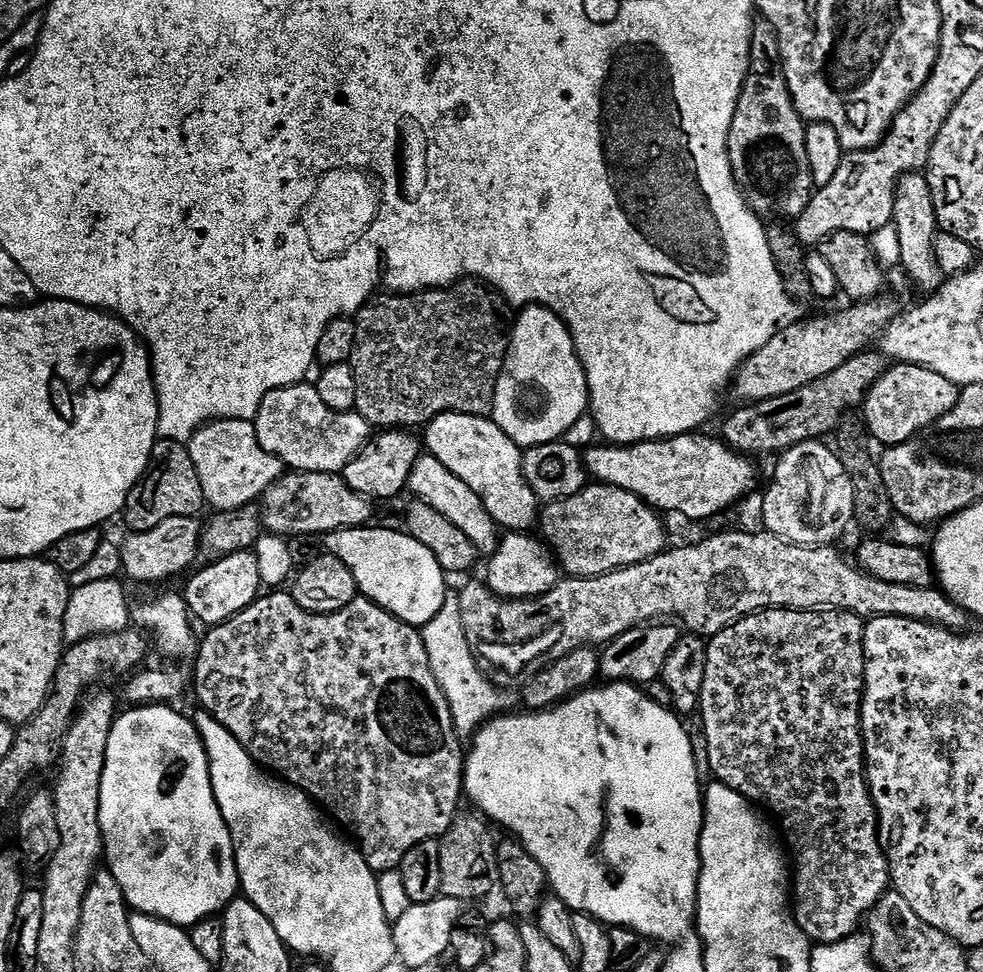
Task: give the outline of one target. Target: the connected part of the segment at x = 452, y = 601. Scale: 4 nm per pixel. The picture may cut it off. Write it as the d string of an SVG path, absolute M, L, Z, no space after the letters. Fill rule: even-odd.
M448 594L446 596L445 604L440 612L422 628L422 635L430 662L430 670L450 706L452 721L460 737L475 737L485 724L495 720L497 716L515 709L512 707L518 704L517 693L515 696L512 693L515 691L501 690L493 684L486 675L485 669L481 667L472 653L472 647L466 638L466 630L462 626L459 595Z

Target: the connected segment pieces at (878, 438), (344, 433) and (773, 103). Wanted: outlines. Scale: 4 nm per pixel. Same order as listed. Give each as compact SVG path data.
M893 363L864 399L862 424L867 434L878 445L905 444L925 428L941 420L958 402L960 388L954 382L942 378L929 368L917 364Z
M308 382L291 384L289 388L279 388L266 394L254 423L262 450L274 454L289 469L297 472L343 473L347 464L364 449L374 432L372 425L366 422L366 418L359 416L355 410L351 412L330 410L330 406L322 402L322 397L318 395L315 386Z
M760 18L752 26L752 50L748 77L742 88L734 122L728 135L728 157L732 173L749 208L761 218L776 216L777 221L792 222L810 206L816 183L810 170L810 157L806 155L806 121L798 114L786 82L778 34L769 20Z

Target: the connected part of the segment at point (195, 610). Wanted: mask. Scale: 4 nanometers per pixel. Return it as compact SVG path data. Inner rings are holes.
M251 551L235 552L229 556L223 556L221 560L205 563L203 566L205 568L201 572L193 571L187 577L188 585L182 589L182 595L188 603L189 613L199 623L201 620L204 626L225 624L227 620L249 608L261 595L262 585L258 574L258 562Z

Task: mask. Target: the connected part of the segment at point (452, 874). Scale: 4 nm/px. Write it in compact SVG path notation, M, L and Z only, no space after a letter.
M457 815L440 840L442 850L442 893L455 900L471 902L497 891L500 883L497 837L492 837L493 829L483 815Z

